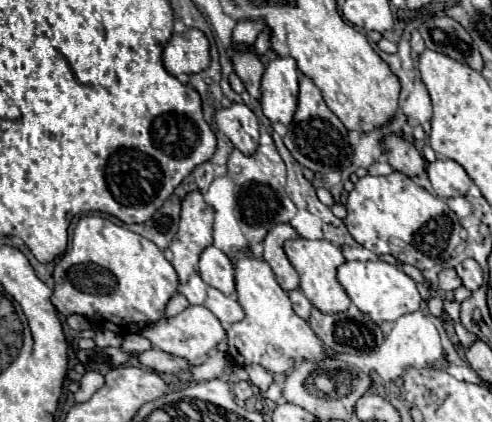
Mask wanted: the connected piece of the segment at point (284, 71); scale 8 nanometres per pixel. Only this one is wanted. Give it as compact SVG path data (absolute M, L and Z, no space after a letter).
M291 56L273 58L261 78L261 110L271 122L291 124L299 94L297 64Z

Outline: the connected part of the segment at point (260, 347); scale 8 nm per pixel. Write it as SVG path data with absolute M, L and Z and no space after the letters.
M249 248L245 252L235 254L235 292L237 300L245 310L245 318L237 324L231 324L227 330L229 346L235 354L239 354L245 364L261 364L265 370L273 374L281 374L293 368L295 362L305 358L321 360L327 352L321 340L313 334L309 324L299 318L293 308L287 292L279 286L273 276L269 264L263 258L257 258Z

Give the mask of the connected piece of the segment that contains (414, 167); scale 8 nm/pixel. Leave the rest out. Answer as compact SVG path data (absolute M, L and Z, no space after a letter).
M403 136L385 138L383 148L385 148L385 154L387 154L393 170L397 170L409 178L419 176L425 170L425 160L421 158L421 154L415 150L413 144L403 140Z

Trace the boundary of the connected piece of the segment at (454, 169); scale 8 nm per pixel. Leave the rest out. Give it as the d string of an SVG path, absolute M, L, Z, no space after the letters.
M435 160L427 164L427 174L433 184L433 190L443 200L465 196L471 188L471 178L455 160Z

